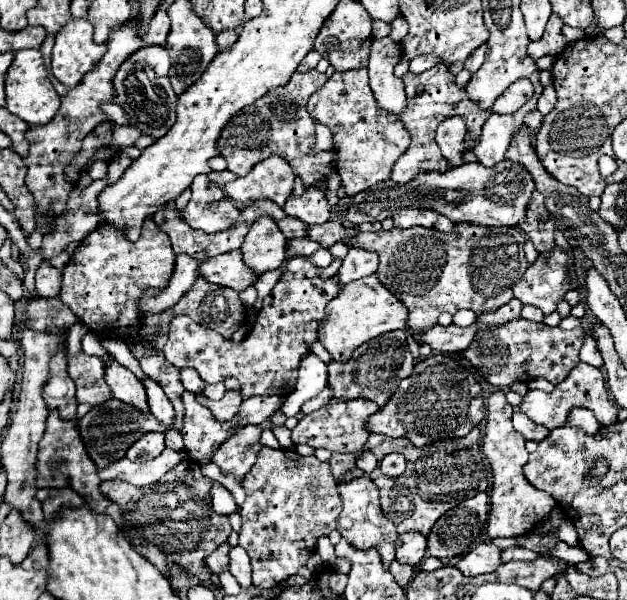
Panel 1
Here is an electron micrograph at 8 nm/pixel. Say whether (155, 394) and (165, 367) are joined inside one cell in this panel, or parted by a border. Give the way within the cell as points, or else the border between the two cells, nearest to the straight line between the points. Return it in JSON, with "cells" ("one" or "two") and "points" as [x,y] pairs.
{"cells":"two","points":[[158,383],[162,386],[170,403],[174,406],[175,417],[172,429]]}

